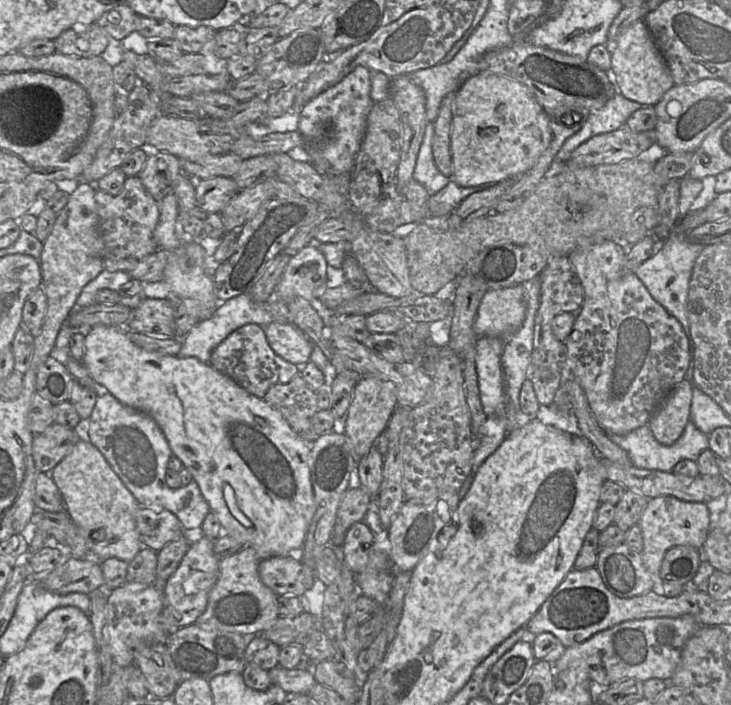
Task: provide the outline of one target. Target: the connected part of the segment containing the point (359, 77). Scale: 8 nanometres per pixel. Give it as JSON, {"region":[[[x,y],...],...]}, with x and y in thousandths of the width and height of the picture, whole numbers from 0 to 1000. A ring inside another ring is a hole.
{"region":[[[488,94],[464,118],[419,146],[412,155],[408,183],[417,196],[419,224],[440,248],[479,245],[501,182],[501,167],[512,148],[506,136],[508,101]]]}

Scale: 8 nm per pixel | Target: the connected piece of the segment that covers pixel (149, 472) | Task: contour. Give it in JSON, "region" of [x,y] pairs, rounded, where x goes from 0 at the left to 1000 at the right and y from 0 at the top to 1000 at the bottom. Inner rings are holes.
{"region":[[[141,555],[134,559],[124,590],[115,597],[111,609],[192,718],[234,725],[252,750],[275,749],[287,719],[265,681],[242,694],[228,689],[226,674],[237,643],[223,611],[207,590],[170,574],[153,559]]]}

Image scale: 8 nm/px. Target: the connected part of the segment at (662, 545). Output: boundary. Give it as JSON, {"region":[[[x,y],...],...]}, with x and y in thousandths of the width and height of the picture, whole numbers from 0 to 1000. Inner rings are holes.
{"region":[[[922,704],[888,706],[871,742],[880,760],[877,791],[884,807],[900,820],[911,782],[923,774],[959,779],[973,752],[971,729],[966,713],[941,712]]]}

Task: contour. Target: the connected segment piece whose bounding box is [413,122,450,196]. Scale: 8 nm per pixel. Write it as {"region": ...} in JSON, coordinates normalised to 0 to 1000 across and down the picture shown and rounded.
{"region":[[[584,173],[565,243],[565,254],[583,267],[587,278],[599,274],[616,255],[595,233],[591,216],[592,191],[594,174]]]}

